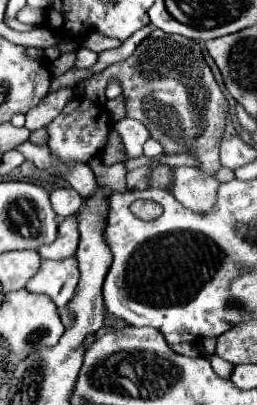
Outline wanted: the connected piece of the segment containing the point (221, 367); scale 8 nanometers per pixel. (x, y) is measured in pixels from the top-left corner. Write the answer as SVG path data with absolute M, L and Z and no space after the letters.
M207 355L207 357L209 357L209 361L211 361L211 365L213 365L213 371L215 371L221 379L229 379L229 377L231 377L231 371L233 371L235 365L231 365L229 361L223 361L223 359L217 357L217 355Z

